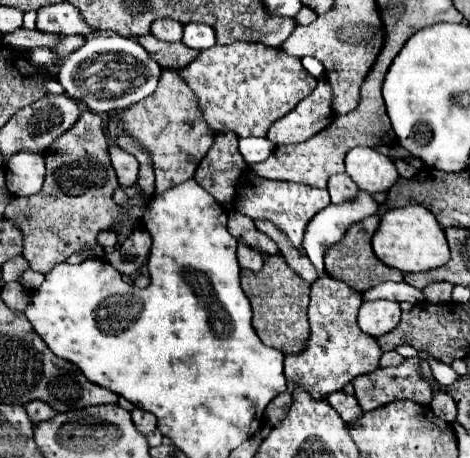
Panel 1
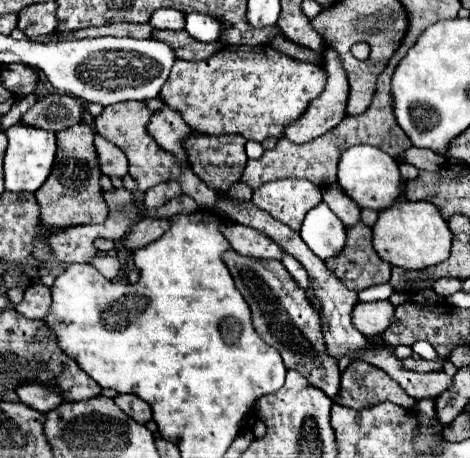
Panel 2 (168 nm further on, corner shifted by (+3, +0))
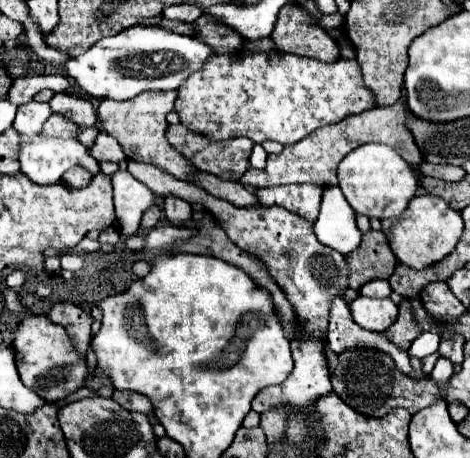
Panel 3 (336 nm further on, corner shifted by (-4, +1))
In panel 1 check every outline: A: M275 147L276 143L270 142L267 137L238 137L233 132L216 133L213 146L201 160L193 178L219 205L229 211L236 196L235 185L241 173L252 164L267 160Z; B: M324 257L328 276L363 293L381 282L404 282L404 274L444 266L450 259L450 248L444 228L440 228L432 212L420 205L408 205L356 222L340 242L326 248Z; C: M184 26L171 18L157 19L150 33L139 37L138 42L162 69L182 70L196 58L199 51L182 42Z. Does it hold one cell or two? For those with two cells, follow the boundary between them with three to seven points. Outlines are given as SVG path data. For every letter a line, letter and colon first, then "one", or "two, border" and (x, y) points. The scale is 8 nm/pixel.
A: two, border (239, 137), (237, 149), (242, 159), (248, 165)
B: two, border (380, 214), (379, 223), (372, 234), (372, 251), (378, 259), (403, 274)
C: two, border (149, 33), (163, 41), (181, 41)

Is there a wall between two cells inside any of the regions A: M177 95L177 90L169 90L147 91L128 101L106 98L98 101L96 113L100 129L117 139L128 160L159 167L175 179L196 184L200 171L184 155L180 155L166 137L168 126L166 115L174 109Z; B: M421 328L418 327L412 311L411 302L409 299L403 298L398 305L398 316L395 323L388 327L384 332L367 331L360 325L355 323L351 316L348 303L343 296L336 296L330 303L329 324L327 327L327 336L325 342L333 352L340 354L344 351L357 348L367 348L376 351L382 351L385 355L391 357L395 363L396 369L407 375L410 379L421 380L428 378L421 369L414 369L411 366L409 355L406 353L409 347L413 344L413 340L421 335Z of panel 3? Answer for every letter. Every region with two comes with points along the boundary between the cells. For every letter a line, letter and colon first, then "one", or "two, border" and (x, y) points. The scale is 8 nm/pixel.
A: one
B: two, border (384, 332), (384, 336), (389, 341), (405, 352)

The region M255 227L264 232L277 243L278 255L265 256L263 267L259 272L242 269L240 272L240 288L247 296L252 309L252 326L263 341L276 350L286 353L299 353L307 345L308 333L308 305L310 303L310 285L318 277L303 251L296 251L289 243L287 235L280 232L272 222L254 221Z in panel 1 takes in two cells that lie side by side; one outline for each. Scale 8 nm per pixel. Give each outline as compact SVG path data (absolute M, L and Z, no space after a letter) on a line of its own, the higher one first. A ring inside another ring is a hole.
M254 221L254 224L260 232L264 232L264 234L277 243L279 254L282 255L288 264L288 268L291 268L291 271L295 272L296 276L299 276L303 281L307 282L307 285L315 282L318 277L316 268L313 267L313 264L311 264L307 255L304 255L303 251L296 251L292 247L287 239L287 235L280 232L272 222Z
M282 255L265 256L263 267L259 272L242 269L240 288L247 296L252 309L252 326L263 341L276 350L286 353L299 353L307 345L308 305L310 303L310 285L288 268Z

